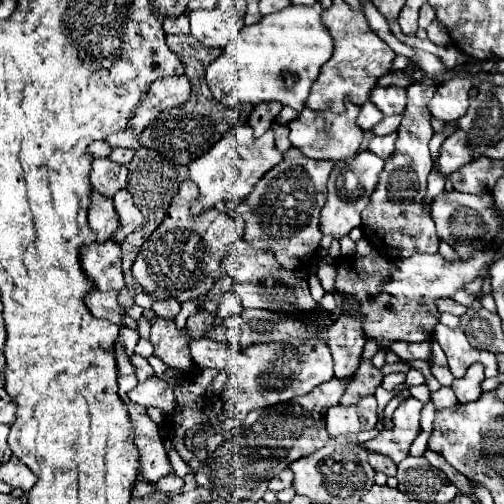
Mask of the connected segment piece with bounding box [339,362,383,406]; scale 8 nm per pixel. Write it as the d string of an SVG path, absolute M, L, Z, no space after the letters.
M361 362L353 382L347 386L339 404L343 404L343 406L357 404L363 396L375 392L375 388L381 384L381 380L383 380L383 374L371 362Z

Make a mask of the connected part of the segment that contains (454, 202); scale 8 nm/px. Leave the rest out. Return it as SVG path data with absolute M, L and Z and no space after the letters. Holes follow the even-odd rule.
M451 190L451 192L441 192L437 196L437 200L433 200L431 204L435 204L431 208L431 216L433 216L433 222L437 226L437 234L441 240L445 240L447 244L451 244L451 248L461 256L461 258L467 258L471 250L477 250L481 248L485 242L493 240L493 236L499 232L497 228L501 228L503 220L501 216L497 214L495 206L493 206L493 198L491 194L461 194L457 190ZM473 228L473 230L471 230ZM473 232L473 238L467 238L471 236Z

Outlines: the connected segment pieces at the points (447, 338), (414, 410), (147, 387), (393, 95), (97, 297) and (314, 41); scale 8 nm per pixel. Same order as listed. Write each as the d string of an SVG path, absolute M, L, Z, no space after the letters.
M437 324L435 332L433 332L433 340L439 342L439 346L443 348L447 360L449 360L449 368L453 372L455 378L461 378L465 376L467 368L475 362L481 362L483 368L485 368L485 376L487 378L495 378L499 376L499 370L497 370L497 358L493 352L481 352L477 348L473 348L467 340L467 336L455 328L447 328L443 324Z
M409 396L393 414L393 426L383 428L377 438L359 442L359 446L367 452L377 452L387 458L391 458L395 464L399 464L407 454L411 442L417 438L421 426L419 426L419 412L423 404Z
M147 378L143 384L137 384L131 392L129 392L129 400L137 402L141 406L157 406L163 408L165 412L173 412L177 402L173 398L173 386L167 384L161 378Z
M397 86L375 88L371 92L371 102L375 102L385 116L401 114L405 110L405 88L397 88Z
M95 290L95 292L87 294L85 304L87 304L87 308L91 310L91 314L95 314L97 318L105 318L105 320L111 320L111 322L115 322L115 324L123 324L117 296L119 296L119 294L113 292L113 290L109 290L109 292Z
M321 4L287 6L281 12L263 16L259 24L245 26L229 40L221 56L205 70L205 80L215 100L225 106L261 104L277 100L301 112L311 84L317 80L321 66L333 52L333 40L321 22Z

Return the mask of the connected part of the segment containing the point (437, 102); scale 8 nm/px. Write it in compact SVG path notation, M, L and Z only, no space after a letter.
M453 78L445 84L441 84L435 90L435 96L429 102L429 112L433 118L441 122L453 122L461 118L467 112L469 106L469 90L471 90L469 78Z

